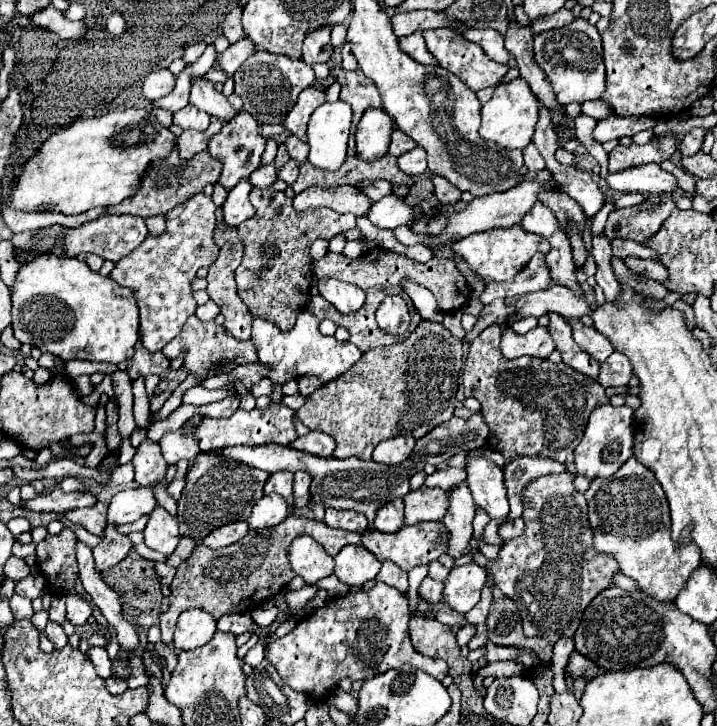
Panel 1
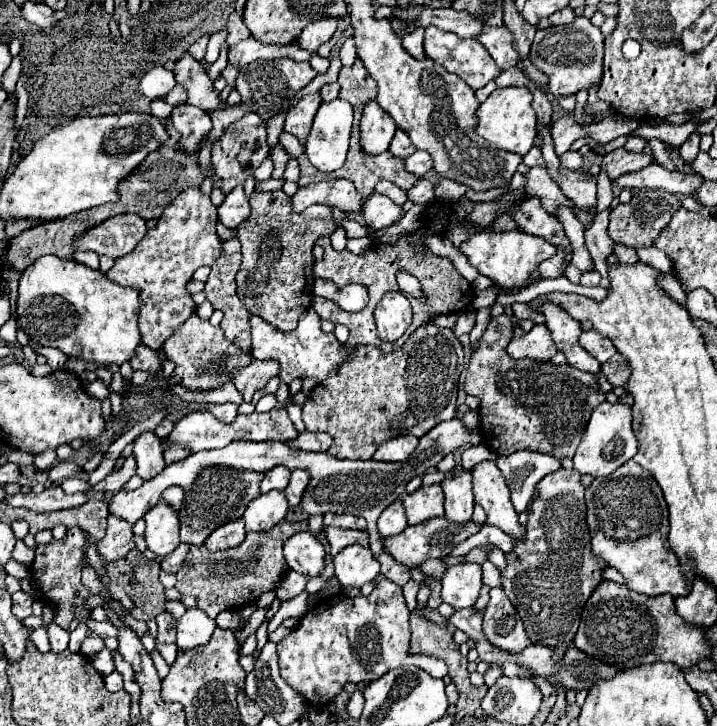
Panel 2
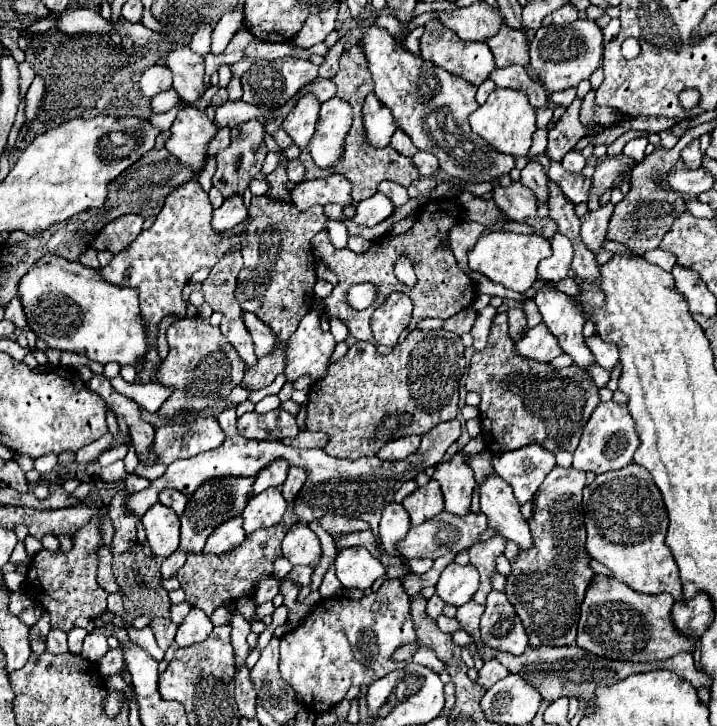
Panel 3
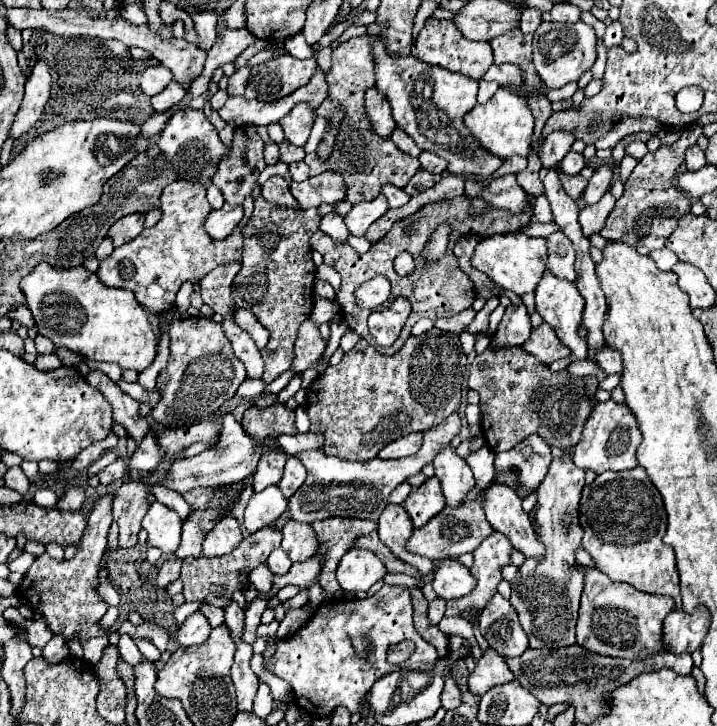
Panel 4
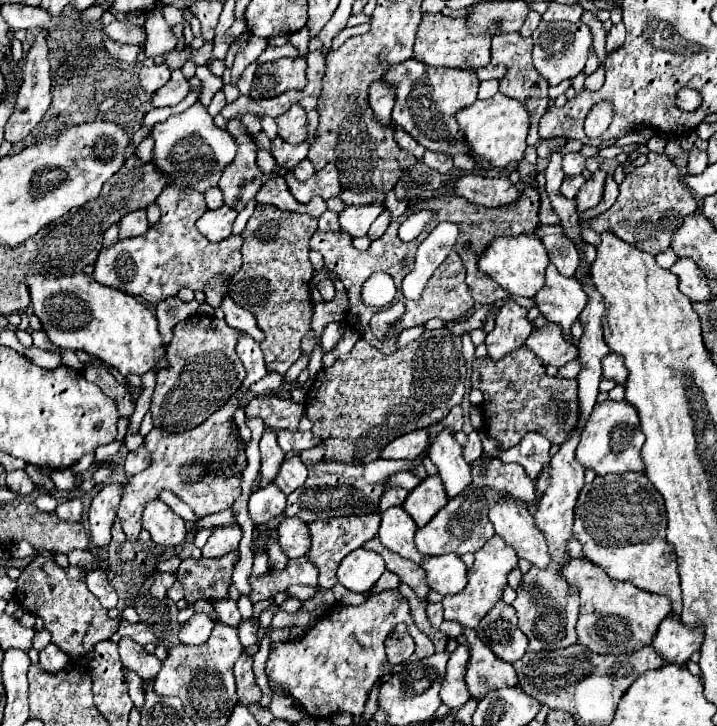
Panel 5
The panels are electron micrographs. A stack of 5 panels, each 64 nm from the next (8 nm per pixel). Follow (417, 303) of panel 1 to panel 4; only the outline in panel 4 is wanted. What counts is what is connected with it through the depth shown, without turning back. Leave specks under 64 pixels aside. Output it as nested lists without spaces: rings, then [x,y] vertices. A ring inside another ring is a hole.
[[[407,252],[401,253],[394,260],[394,268],[400,276],[407,276],[408,274],[411,274],[415,268],[412,256]]]

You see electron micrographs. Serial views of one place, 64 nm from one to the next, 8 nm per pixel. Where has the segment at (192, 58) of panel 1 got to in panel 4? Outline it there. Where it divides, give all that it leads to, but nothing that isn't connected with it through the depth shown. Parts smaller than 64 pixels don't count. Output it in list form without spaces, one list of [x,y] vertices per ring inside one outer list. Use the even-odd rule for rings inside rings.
[[[194,10],[190,12],[190,18],[198,32],[198,46],[210,50],[216,38],[216,22],[218,22],[216,10]]]

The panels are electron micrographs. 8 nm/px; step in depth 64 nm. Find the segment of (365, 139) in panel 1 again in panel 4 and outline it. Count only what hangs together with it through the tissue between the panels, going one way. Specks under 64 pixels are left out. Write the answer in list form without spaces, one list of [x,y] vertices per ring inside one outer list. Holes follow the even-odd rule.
[[[376,86],[366,90],[366,112],[370,116],[370,122],[372,122],[374,130],[378,130],[378,134],[382,138],[390,136],[392,130],[396,128],[396,122],[392,120],[392,114],[390,114],[390,106],[384,98],[386,96],[382,92],[378,92]]]

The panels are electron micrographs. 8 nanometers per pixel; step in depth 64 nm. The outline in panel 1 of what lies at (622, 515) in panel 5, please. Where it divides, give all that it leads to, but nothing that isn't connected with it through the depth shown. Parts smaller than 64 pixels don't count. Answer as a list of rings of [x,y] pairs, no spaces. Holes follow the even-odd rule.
[[[632,456],[612,478],[592,480],[586,490],[586,502],[588,520],[594,530],[594,548],[614,556],[620,572],[630,576],[644,594],[674,602],[692,572],[700,566],[700,550],[688,540],[684,540],[684,546],[672,542],[668,500],[654,474]]]

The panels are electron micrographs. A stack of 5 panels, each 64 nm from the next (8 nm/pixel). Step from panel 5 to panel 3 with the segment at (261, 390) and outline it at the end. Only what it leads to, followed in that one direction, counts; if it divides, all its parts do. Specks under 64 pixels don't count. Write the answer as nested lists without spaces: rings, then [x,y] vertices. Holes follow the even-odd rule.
[[[236,386],[232,392],[230,392],[230,396],[226,398],[228,402],[234,402],[234,404],[240,404],[240,402],[244,402],[244,400],[248,400],[248,396],[250,396],[250,388],[248,386]]]

